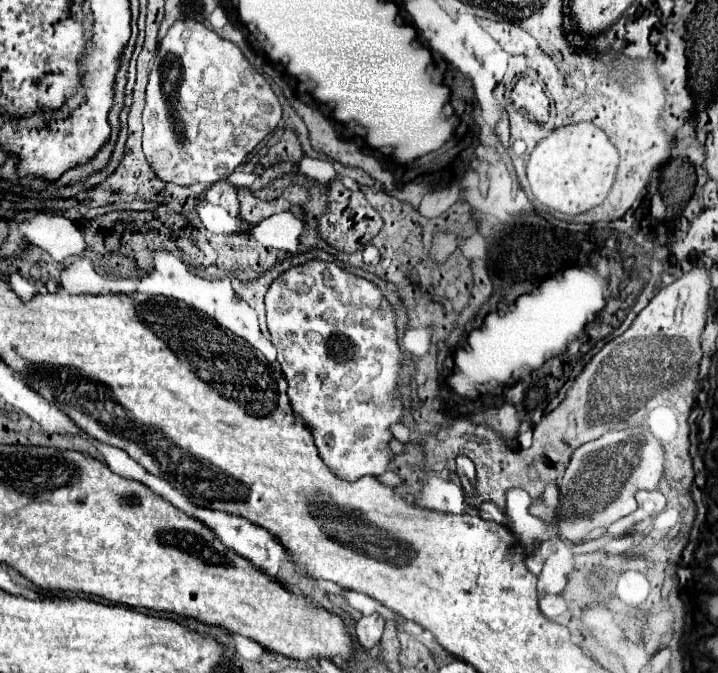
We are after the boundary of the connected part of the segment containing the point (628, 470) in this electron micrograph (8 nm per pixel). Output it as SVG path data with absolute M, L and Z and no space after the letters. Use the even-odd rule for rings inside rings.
M629 426L621 430L609 430L603 436L583 444L571 456L571 464L565 470L557 506L551 508L543 498L529 506L529 512L549 526L555 526L571 544L583 542L589 532L597 528L609 528L619 518L637 510L637 490L655 490L665 474L665 452L659 440L643 426Z

